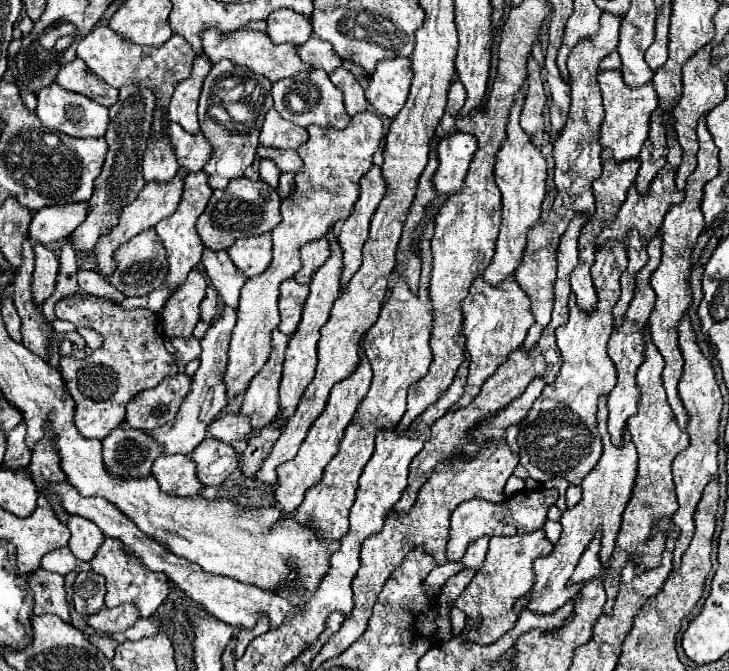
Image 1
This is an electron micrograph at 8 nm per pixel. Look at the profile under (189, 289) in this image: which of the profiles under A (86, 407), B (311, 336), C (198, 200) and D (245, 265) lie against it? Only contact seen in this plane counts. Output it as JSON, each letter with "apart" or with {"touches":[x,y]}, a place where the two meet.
{"A":{"touches":[162,325]},"B":"apart","C":{"touches":[184,280]},"D":"apart"}

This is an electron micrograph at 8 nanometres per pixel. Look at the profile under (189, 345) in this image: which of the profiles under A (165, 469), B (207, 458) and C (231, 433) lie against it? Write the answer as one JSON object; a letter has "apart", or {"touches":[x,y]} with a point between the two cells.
{"A":"apart","B":"apart","C":"apart"}

